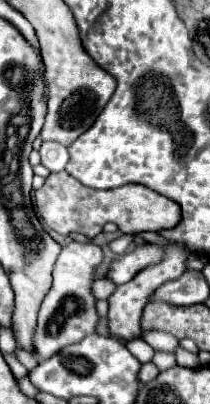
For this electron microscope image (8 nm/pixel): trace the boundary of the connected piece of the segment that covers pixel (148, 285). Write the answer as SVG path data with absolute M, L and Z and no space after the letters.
M171 245L171 247L163 247L165 249L165 259L157 265L151 265L151 267L145 267L143 271L139 271L129 283L125 285L119 285L117 291L109 297L109 329L113 335L117 337L123 337L123 339L133 339L133 337L139 337L141 335L141 327L139 327L139 319L141 319L141 311L143 307L147 305L149 297L153 295L155 287L159 287L161 283L165 283L167 279L175 279L179 277L183 271L185 271L185 259L187 259L187 253L183 253L181 247L177 245Z

